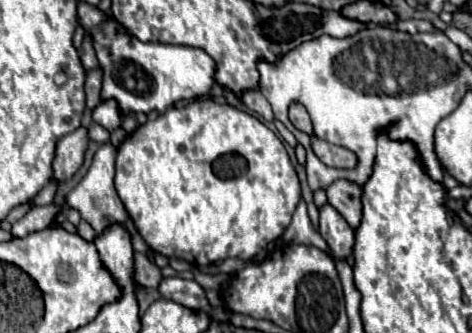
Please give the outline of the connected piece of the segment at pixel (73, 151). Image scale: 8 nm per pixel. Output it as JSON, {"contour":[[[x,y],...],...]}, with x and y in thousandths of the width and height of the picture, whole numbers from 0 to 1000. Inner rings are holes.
{"contour":[[[169,381],[157,399],[123,417],[114,495],[110,495],[110,538],[114,544],[136,550],[165,514],[165,502],[178,483],[182,435],[186,435],[186,411],[182,411],[178,381]]]}

